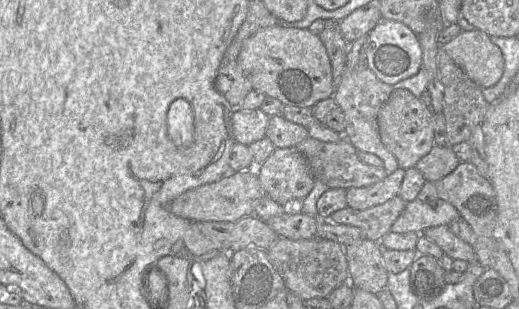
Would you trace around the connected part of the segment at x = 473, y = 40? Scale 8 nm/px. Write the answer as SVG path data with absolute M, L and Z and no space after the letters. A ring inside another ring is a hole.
M464 30L442 48L481 88L495 85L503 74L503 54L481 30Z

